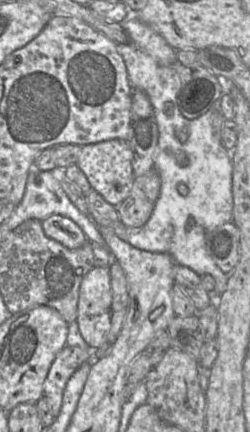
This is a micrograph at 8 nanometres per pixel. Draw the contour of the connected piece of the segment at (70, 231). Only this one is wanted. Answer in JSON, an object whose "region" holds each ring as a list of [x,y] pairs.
{"region":[[[53,214],[41,222],[46,236],[68,249],[78,249],[89,242],[80,226],[68,217]]]}

